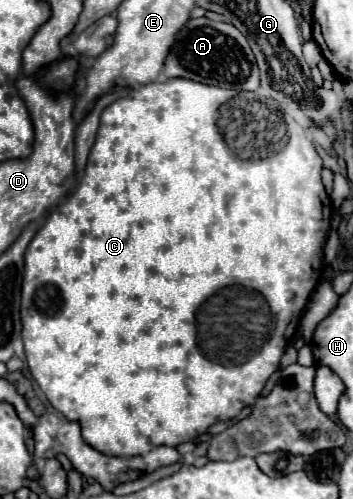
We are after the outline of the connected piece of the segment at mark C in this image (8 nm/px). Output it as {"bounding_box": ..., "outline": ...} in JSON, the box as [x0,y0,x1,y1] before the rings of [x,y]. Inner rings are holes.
{"bounding_box":[20,77,332,457],"outline":[[[178,77],[178,79],[168,79],[164,83],[148,83],[148,85],[140,85],[136,89],[130,89],[130,93],[126,97],[120,97],[114,103],[110,103],[108,107],[104,107],[104,111],[100,115],[100,127],[98,127],[96,143],[94,143],[94,147],[88,155],[88,165],[84,169],[84,177],[78,181],[80,185],[76,185],[74,191],[58,205],[58,209],[54,209],[46,217],[44,225],[40,227],[40,231],[36,233],[36,237],[30,241],[30,245],[26,249],[26,257],[24,257],[26,265],[24,265],[24,281],[22,281],[22,307],[20,307],[22,339],[24,339],[26,363],[30,367],[30,373],[34,375],[36,383],[44,391],[50,405],[54,409],[58,409],[66,419],[80,423],[82,437],[88,445],[92,445],[100,453],[116,455],[116,457],[146,455],[148,451],[152,451],[158,445],[176,447],[180,443],[192,441],[196,435],[204,433],[210,425],[214,425],[218,421],[228,421],[228,419],[236,417],[244,407],[254,403],[254,397],[260,395],[260,391],[266,385],[268,377],[278,369],[280,357],[282,357],[282,353],[286,349],[286,343],[288,343],[288,337],[292,337],[292,333],[296,333],[300,315],[306,309],[310,293],[316,287],[316,285],[310,285],[310,281],[320,281],[320,275],[322,275],[322,267],[324,267],[322,247],[324,247],[324,241],[326,241],[326,235],[328,235],[328,229],[330,229],[332,201],[330,201],[330,197],[328,197],[328,193],[322,185],[320,171],[322,171],[322,159],[316,153],[316,147],[312,145],[312,141],[308,139],[306,129],[300,127],[288,113],[284,113],[274,99],[264,97],[264,95],[254,93],[254,91],[232,91],[232,89],[222,89],[222,87],[204,85],[204,83],[196,83],[196,81]]]}

